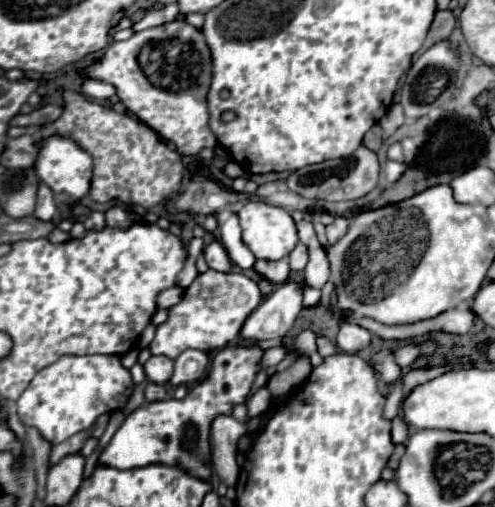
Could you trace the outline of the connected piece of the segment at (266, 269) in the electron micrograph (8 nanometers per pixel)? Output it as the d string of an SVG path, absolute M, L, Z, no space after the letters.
M281 258L277 262L265 262L265 260L255 260L255 266L253 270L267 278L267 280L273 280L277 284L285 282L289 278L289 264L287 264L287 258Z

